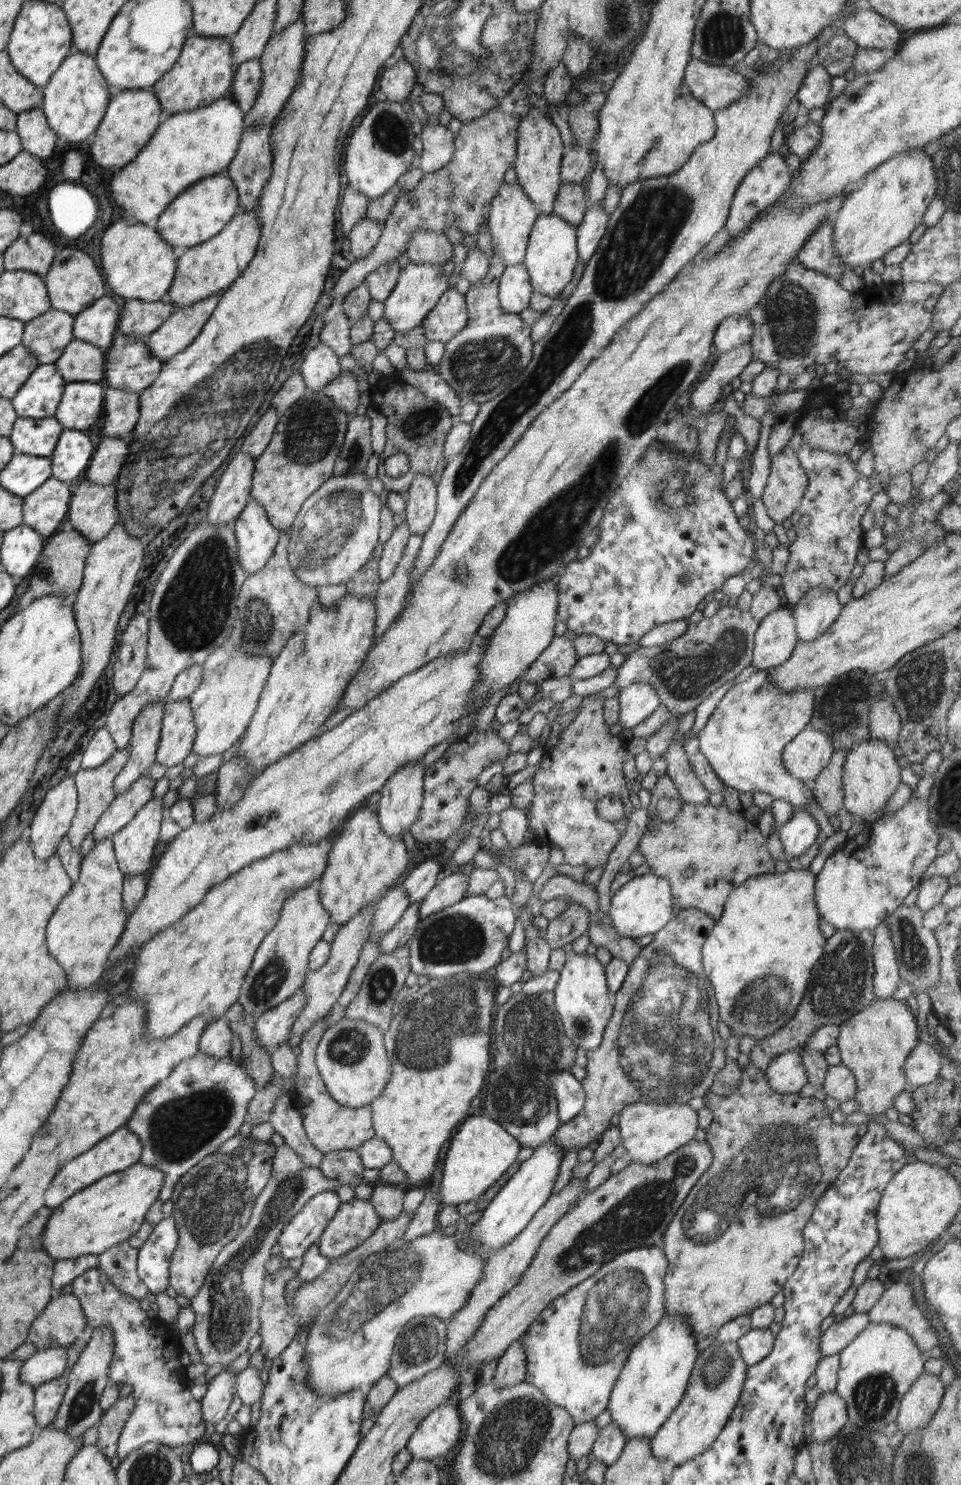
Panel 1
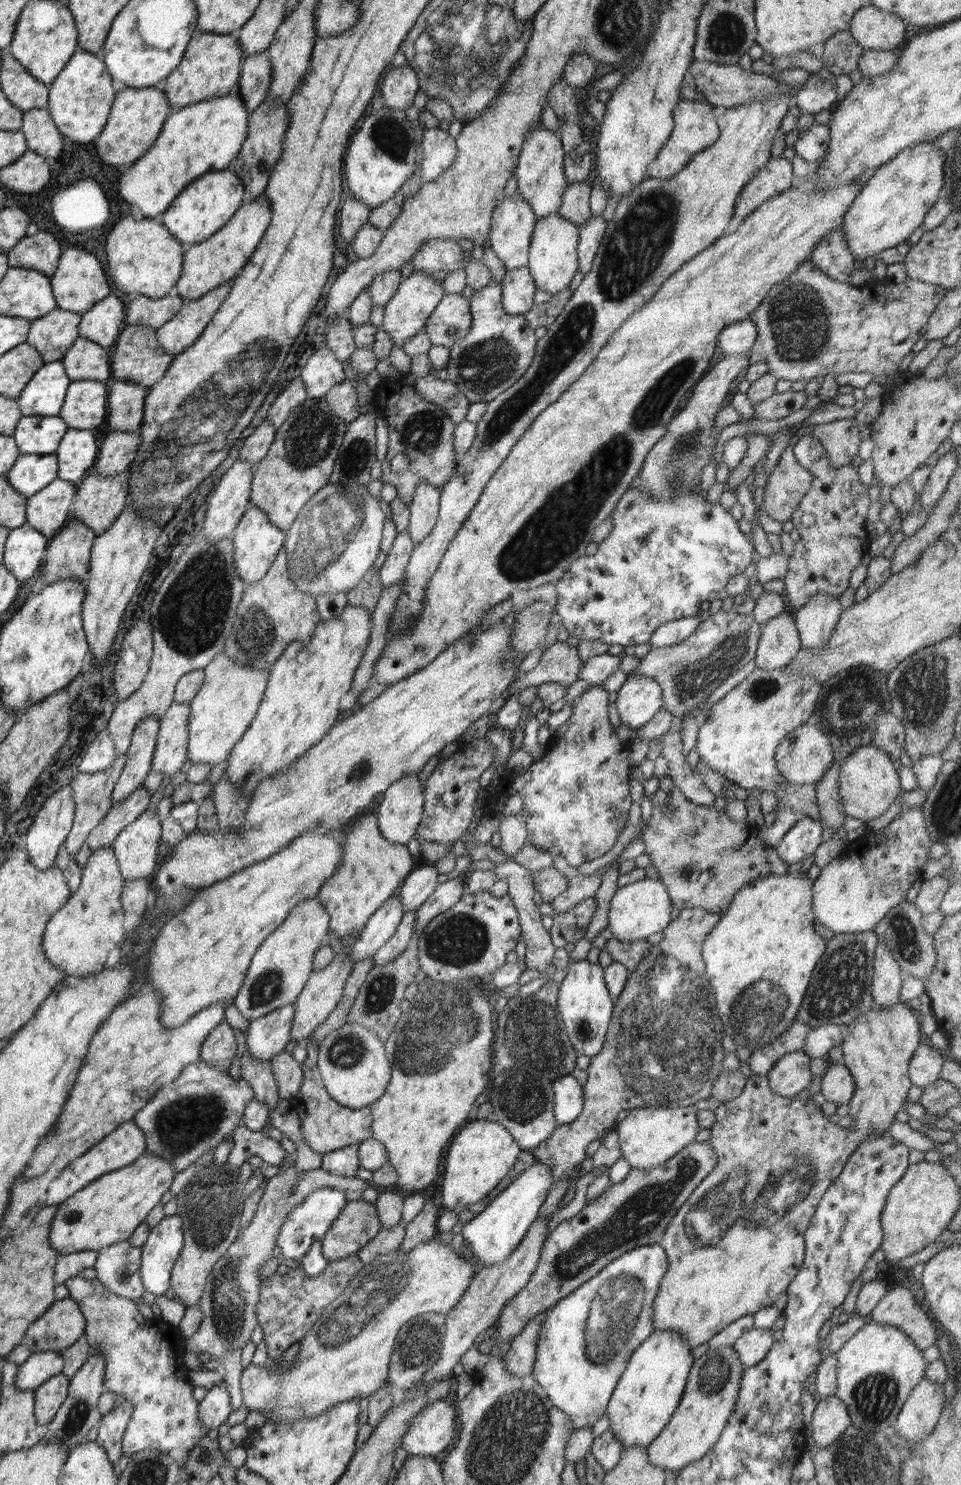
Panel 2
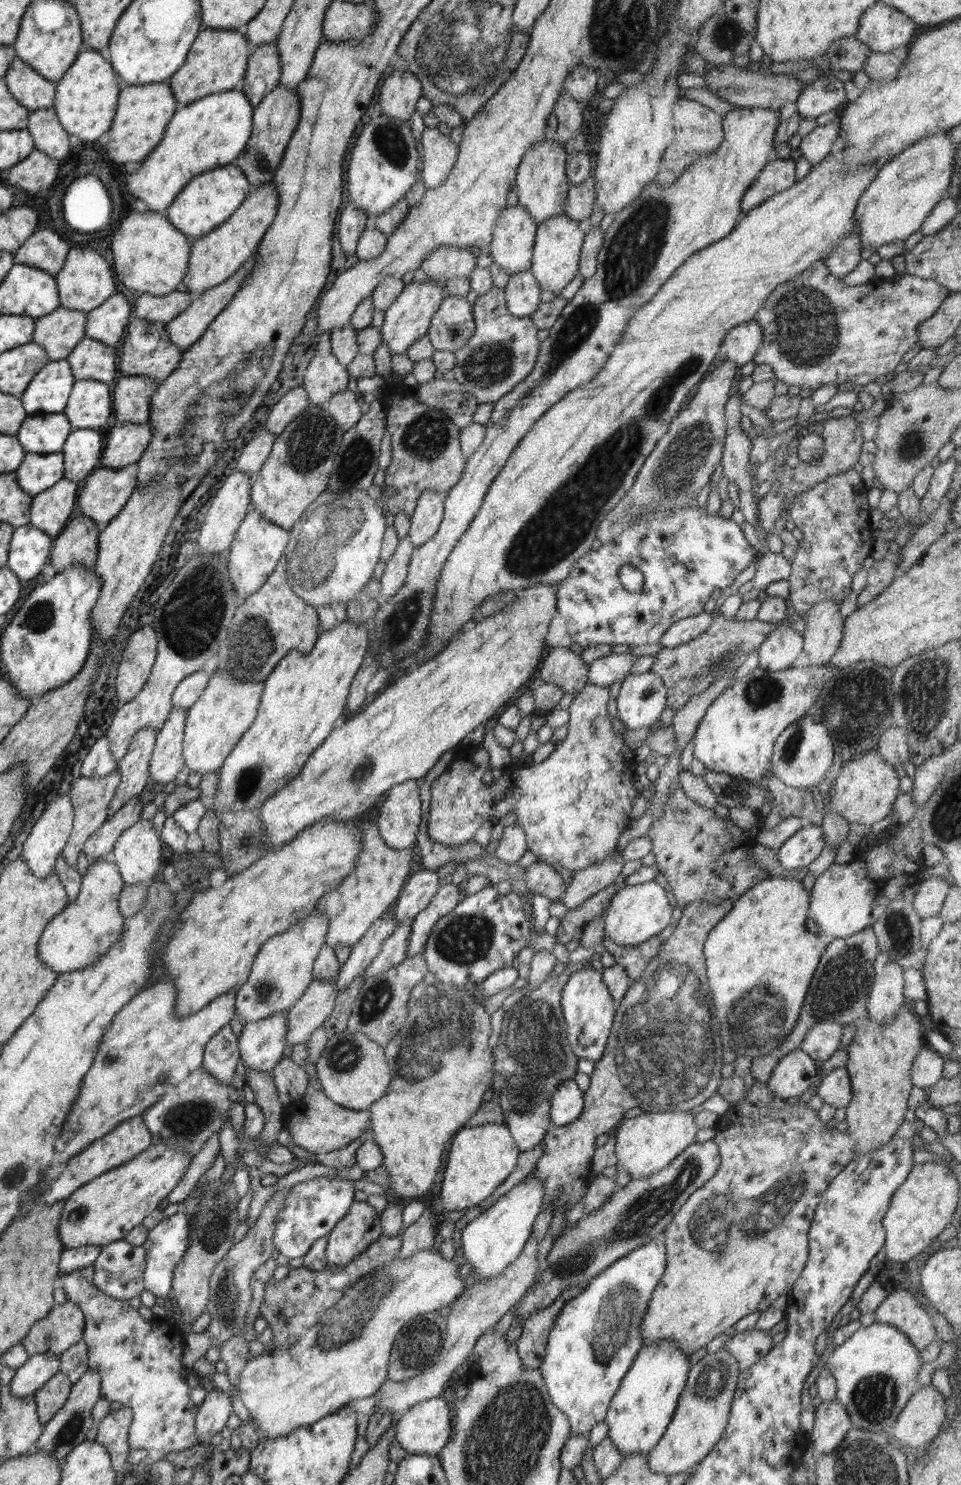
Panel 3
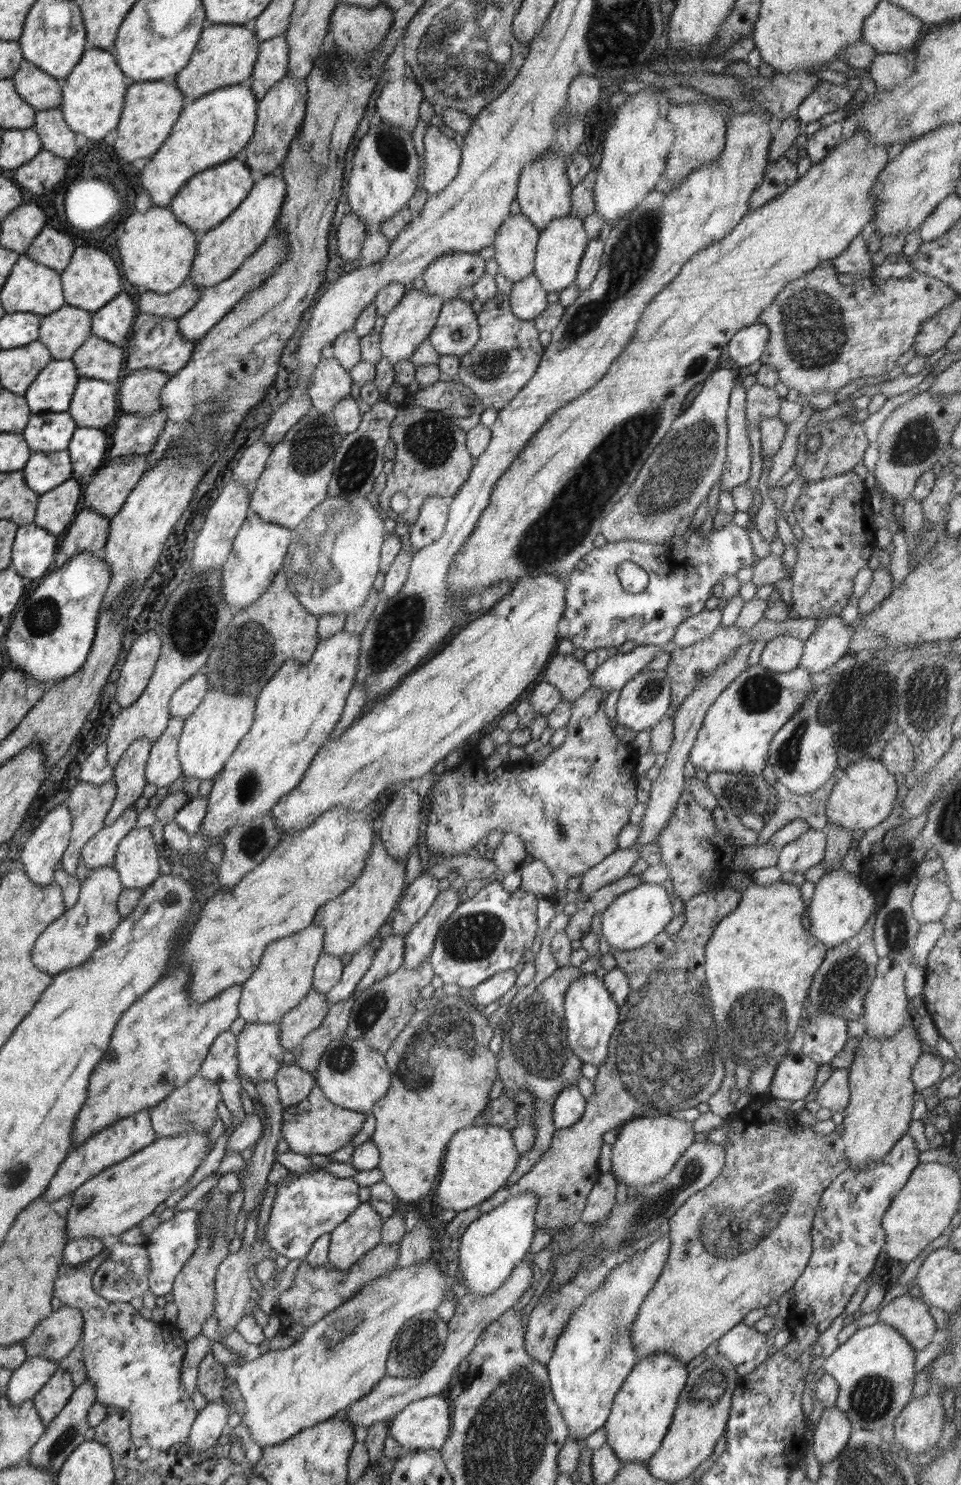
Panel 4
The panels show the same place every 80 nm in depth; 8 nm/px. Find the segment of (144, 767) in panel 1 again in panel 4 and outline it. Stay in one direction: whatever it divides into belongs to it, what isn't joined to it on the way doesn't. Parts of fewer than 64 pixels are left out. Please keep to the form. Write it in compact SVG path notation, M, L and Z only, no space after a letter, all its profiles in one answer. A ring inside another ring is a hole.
M138 737L130 744L116 766L113 766L117 793L104 819L104 827L109 827L126 808L134 805L142 796L142 790L147 784L145 769L152 746L153 742L149 738Z

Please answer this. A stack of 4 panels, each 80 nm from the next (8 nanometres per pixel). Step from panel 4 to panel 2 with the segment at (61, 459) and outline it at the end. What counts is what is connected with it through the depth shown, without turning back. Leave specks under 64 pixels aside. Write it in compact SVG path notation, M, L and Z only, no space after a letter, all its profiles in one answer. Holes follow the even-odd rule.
M20 454L5 474L16 492L28 499L57 477L57 454Z

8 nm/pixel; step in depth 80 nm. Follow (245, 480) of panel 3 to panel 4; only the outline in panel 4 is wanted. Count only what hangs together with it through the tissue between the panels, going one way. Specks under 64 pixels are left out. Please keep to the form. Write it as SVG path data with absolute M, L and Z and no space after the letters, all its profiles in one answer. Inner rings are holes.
M231 479L228 484L224 485L222 492L219 492L218 498L208 510L200 534L194 542L196 544L194 560L192 560L194 572L198 572L198 570L221 570L230 554L238 529L242 526L251 509L249 507L249 495L248 488L242 486L237 480Z

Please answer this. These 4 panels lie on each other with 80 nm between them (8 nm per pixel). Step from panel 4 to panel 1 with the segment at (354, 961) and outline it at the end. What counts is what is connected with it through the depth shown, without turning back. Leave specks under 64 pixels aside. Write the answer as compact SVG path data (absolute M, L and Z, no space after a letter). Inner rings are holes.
M396 884L375 904L373 923L367 941L378 941L402 918L408 908L408 894L402 884Z

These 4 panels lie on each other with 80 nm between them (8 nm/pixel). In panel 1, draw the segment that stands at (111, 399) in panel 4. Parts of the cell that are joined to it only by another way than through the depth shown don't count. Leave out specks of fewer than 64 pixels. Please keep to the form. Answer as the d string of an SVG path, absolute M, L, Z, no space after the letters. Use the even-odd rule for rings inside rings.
M88 381L66 383L53 418L56 418L64 428L85 431L98 420L100 415L102 415L103 392L105 391L105 388L103 383Z

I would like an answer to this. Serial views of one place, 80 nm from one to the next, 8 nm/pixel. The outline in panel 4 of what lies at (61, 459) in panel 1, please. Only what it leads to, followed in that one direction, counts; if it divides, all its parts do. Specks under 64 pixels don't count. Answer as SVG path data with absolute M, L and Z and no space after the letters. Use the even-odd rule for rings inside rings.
M77 427L67 446L72 467L71 478L80 481L83 476L93 475L103 465L107 448L104 430Z

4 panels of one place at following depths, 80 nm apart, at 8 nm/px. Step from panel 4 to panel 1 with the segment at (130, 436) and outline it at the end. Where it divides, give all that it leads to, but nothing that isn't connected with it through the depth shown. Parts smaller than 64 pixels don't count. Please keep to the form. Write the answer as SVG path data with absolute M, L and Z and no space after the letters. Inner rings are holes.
M103 437L91 456L85 480L98 486L113 482L121 472L129 451L129 443L121 438Z

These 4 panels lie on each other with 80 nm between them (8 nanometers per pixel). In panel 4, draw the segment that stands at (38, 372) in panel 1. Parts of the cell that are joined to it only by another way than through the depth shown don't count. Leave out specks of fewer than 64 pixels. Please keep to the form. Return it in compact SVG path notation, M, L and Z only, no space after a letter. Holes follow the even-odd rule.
M52 359L25 392L31 414L68 411L78 381L72 359Z

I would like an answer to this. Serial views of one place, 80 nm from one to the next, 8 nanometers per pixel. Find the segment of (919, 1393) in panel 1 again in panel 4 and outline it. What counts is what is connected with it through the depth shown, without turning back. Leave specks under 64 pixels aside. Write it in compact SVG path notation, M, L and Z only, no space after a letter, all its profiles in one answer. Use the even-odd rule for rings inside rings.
M930 1388L924 1396L912 1397L894 1422L895 1445L904 1453L922 1454L937 1446L945 1423L938 1390Z

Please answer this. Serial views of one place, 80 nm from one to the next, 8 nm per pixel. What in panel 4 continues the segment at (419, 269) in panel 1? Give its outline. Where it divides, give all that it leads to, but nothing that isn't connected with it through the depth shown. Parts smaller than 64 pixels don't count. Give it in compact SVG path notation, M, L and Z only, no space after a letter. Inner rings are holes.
M407 288L397 307L389 315L385 316L383 329L379 333L382 354L390 361L390 364L396 364L396 361L400 362L400 360L409 360L414 350L424 340L428 339L428 335L436 324L443 303L439 296L431 295L424 289Z

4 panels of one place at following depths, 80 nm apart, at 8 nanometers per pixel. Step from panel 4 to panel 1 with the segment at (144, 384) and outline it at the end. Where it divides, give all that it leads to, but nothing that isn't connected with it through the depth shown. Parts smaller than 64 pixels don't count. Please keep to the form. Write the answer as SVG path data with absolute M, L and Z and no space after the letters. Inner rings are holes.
M107 386L103 392L104 437L121 438L129 442L140 416L140 392L128 392Z

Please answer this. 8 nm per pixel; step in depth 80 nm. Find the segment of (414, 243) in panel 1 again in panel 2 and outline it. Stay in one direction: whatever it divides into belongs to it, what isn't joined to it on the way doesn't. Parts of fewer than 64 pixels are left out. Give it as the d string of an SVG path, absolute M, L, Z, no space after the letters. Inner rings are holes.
M427 240L419 246L411 261L416 270L422 270L429 275L443 272L443 270L444 272L448 270L450 274L459 268L465 269L468 266L463 259L463 253L455 240Z

